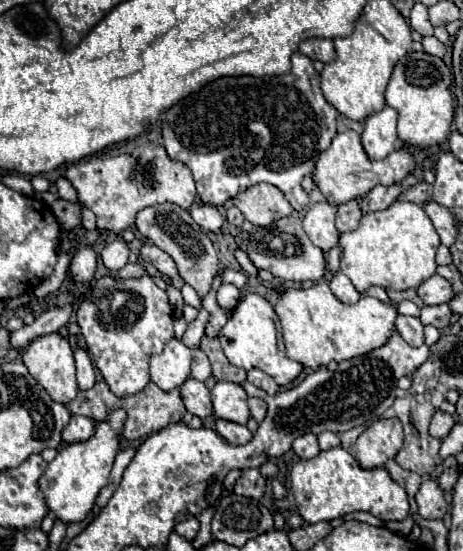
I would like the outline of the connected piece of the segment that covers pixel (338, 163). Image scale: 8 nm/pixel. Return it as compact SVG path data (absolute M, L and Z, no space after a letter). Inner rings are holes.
M345 130L345 132L339 132L335 136L331 148L327 148L319 156L313 180L329 204L345 204L349 200L357 200L357 198L365 196L377 184L383 184L383 186L399 184L407 176L411 176L413 170L415 170L415 156L409 150L399 148L399 150L393 150L383 160L369 160L361 146L359 134L355 130Z

